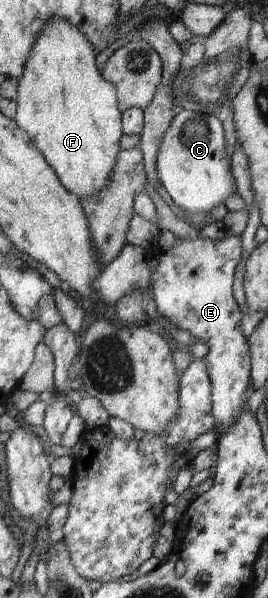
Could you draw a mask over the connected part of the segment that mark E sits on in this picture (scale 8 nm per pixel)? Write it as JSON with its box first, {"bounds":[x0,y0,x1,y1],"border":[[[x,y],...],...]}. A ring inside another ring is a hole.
{"bounds":[150,234,250,432],"border":[[[231,234],[222,239],[203,238],[199,235],[195,239],[178,238],[170,250],[161,251],[155,272],[150,276],[153,286],[153,298],[156,301],[159,315],[168,319],[175,327],[187,330],[193,338],[205,343],[209,350],[202,358],[207,365],[211,381],[212,413],[216,418],[215,432],[228,429],[236,416],[247,407],[244,398],[250,380],[250,348],[248,340],[241,331],[242,312],[233,297],[233,280],[235,267],[242,257],[241,236]]]}

